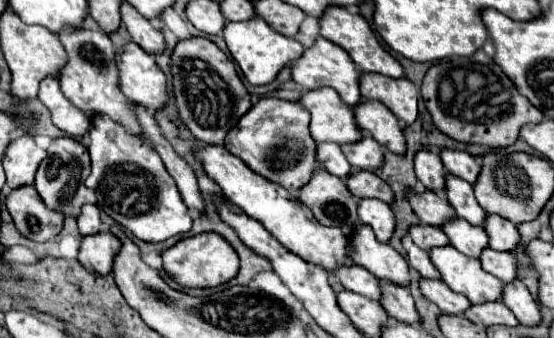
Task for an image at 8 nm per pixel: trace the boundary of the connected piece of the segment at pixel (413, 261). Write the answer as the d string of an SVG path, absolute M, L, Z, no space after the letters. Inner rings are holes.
M405 235L405 237L401 239L401 243L403 243L403 249L407 251L407 263L409 263L409 267L417 269L423 277L433 277L433 279L439 277L439 271L433 267L427 251L419 249L419 247L411 241L409 235Z

